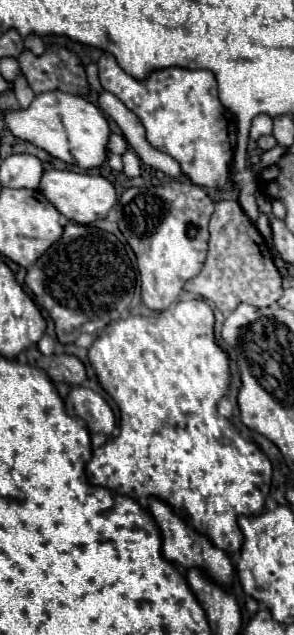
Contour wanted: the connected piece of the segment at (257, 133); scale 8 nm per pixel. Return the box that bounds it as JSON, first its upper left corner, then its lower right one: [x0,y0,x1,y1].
[251,115,273,139]

